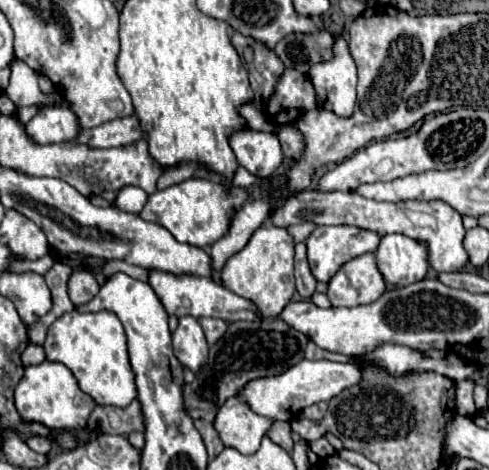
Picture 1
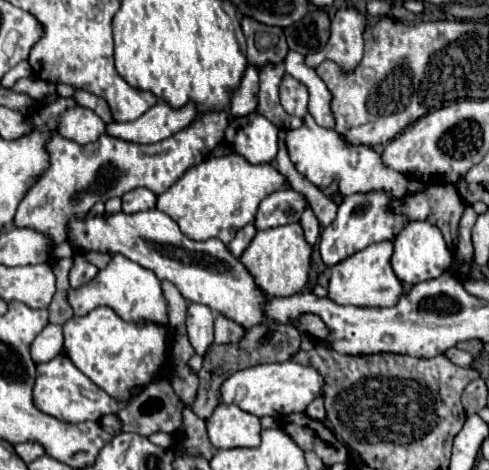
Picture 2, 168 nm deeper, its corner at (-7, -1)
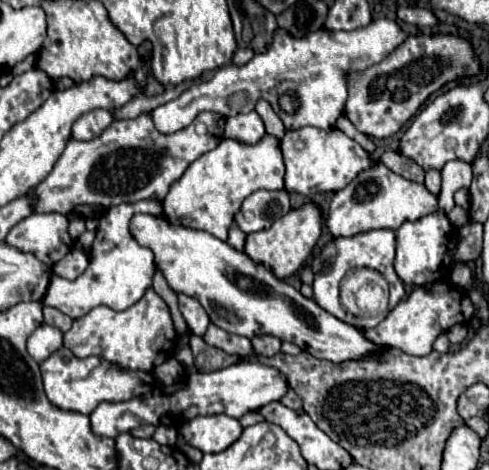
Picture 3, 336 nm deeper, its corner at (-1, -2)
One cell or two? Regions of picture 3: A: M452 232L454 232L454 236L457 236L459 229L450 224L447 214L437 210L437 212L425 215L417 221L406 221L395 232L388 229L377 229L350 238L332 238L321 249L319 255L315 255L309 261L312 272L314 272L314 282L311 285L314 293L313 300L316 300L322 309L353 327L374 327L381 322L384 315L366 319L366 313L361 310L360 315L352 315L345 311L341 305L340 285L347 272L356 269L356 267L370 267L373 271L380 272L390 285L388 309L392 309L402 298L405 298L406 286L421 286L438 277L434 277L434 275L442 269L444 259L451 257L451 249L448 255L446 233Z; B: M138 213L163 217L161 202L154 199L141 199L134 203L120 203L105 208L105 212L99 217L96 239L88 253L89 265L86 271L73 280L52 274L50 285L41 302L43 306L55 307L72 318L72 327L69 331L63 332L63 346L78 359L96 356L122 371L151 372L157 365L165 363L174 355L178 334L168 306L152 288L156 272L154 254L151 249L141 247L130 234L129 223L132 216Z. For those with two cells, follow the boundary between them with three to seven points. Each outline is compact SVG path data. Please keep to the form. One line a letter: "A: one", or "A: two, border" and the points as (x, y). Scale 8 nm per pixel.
A: two, border (395, 232), (392, 266), (397, 276), (406, 285)
B: two, border (151, 288), (135, 303), (123, 310), (116, 310), (105, 304), (99, 304), (73, 320)

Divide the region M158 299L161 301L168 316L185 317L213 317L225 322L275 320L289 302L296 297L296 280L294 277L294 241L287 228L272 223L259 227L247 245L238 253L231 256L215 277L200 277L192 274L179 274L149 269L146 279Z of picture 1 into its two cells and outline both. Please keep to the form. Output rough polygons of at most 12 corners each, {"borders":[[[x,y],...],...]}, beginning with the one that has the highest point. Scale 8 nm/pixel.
{"borders":[[[259,227],[216,276],[275,320],[296,297],[294,241]],[[149,269],[168,316],[258,320],[215,276]]]}

